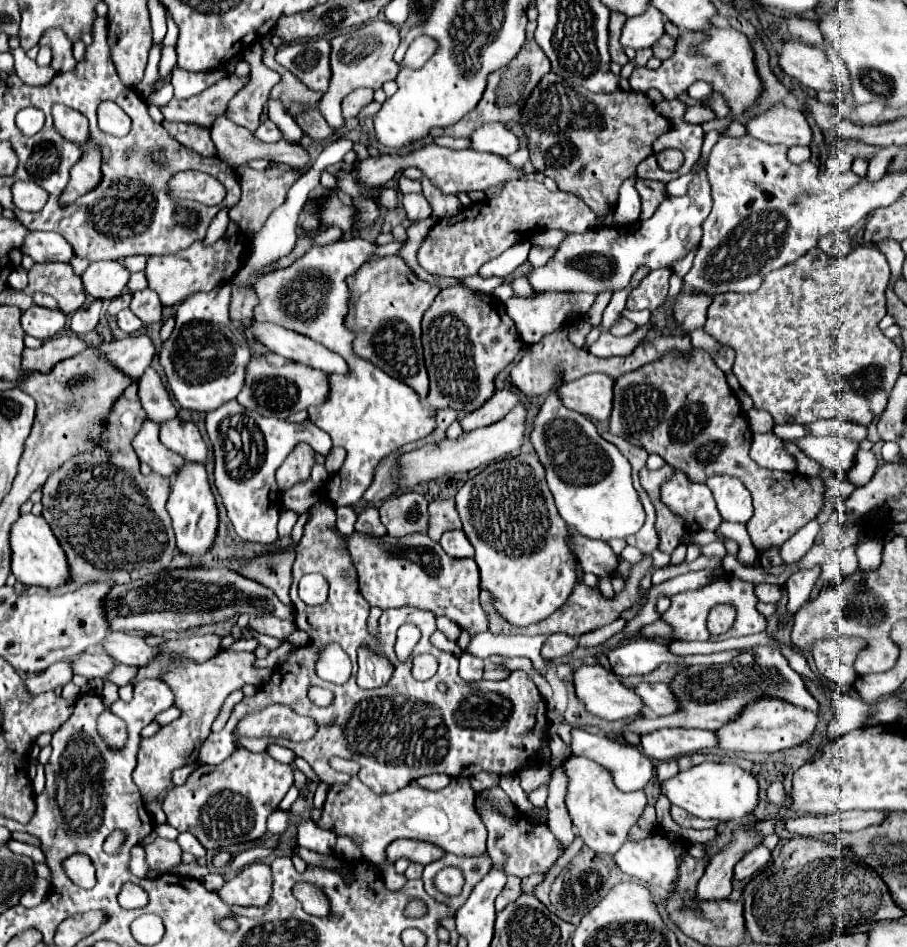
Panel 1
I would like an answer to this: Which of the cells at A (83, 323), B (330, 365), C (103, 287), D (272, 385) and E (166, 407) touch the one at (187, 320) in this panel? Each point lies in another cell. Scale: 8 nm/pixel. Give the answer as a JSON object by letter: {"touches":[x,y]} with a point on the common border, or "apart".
{"A":"apart","B":{"touches":[245,335]},"C":"apart","D":{"touches":[245,377]},"E":{"touches":[170,393]}}

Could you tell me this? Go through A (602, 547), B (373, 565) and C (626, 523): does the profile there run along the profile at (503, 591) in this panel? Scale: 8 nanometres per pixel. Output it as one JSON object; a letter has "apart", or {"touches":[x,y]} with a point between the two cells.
{"A":{"touches":[571,548]},"B":{"touches":[478,572]},"C":{"touches":[551,492]}}

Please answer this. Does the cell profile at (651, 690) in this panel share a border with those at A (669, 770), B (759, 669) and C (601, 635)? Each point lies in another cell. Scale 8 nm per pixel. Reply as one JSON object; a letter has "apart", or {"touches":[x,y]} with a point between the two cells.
{"A":"apart","B":{"touches":[677,698]},"C":"apart"}

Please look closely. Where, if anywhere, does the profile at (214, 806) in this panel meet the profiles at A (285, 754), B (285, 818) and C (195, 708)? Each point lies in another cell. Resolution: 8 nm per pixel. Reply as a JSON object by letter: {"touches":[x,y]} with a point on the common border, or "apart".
{"A":{"touches":[275,759]},"B":{"touches":[267,819]},"C":{"touches":[166,792]}}

